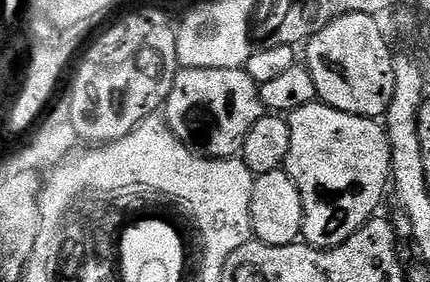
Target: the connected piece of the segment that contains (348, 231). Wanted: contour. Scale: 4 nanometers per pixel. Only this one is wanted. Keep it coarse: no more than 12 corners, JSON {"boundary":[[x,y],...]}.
{"boundary":[[318,100],[287,118],[302,241],[345,244],[391,182],[382,121]]}

